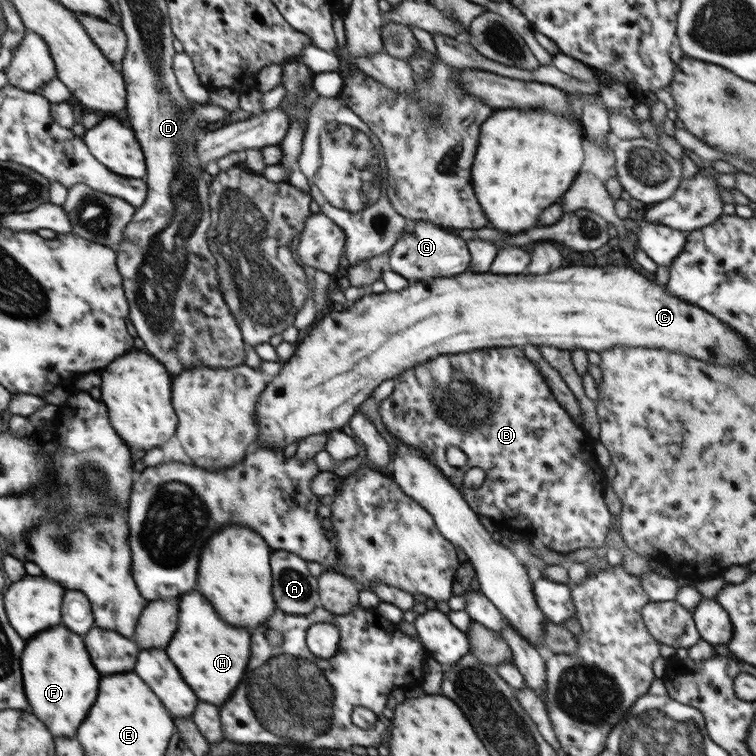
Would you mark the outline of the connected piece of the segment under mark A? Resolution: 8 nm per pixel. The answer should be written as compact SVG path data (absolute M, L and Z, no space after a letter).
M285 550L271 551L270 564L272 572L272 592L277 608L286 614L310 614L316 607L321 606L319 599L319 582L307 565L308 561L300 556L287 553Z

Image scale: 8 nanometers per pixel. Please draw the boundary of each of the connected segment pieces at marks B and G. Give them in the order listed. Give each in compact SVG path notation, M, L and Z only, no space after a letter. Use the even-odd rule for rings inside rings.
M496 347L471 350L458 354L441 354L427 360L422 365L414 365L412 368L407 368L403 373L397 374L392 379L395 386L392 394L379 404L379 413L385 428L394 438L400 439L406 444L424 452L430 459L430 462L438 470L442 471L446 478L458 489L463 488L464 474L468 470L476 467L484 470L486 476L480 488L464 489L462 491L466 502L470 505L470 509L477 515L488 516L496 523L508 522L508 524L514 524L514 528L520 526L522 530L532 532L532 535L542 536L542 540L544 540L542 546L557 551L559 554L567 554L579 548L598 548L605 542L606 535L610 530L612 514L608 511L604 501L604 490L607 485L605 470L597 462L596 455L593 455L594 442L588 433L575 421L575 418L571 417L570 413L565 408L562 408L561 404L558 404L538 367L524 354L522 348ZM450 446L457 446L466 454L467 462L462 468L454 468L448 464L446 450Z
M407 220L402 235L388 252L389 268L401 274L411 283L424 279L455 277L470 268L470 250L467 241L449 228L442 228L427 221Z

